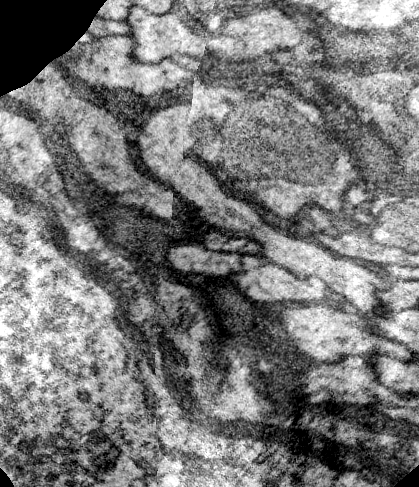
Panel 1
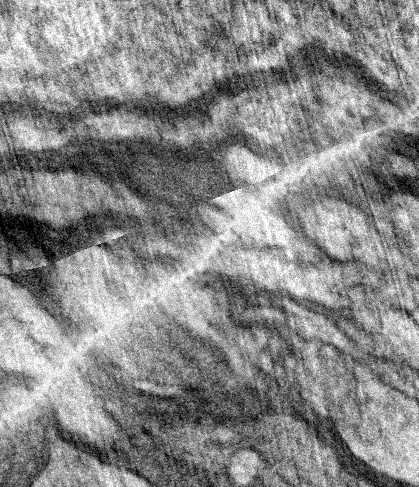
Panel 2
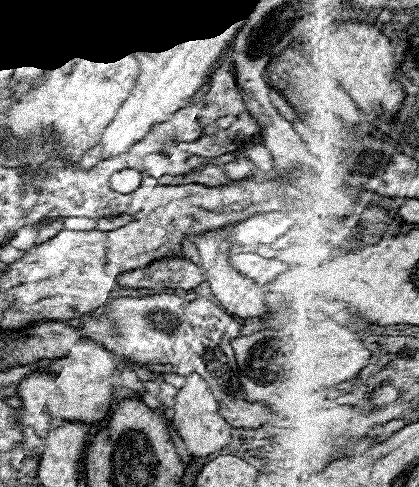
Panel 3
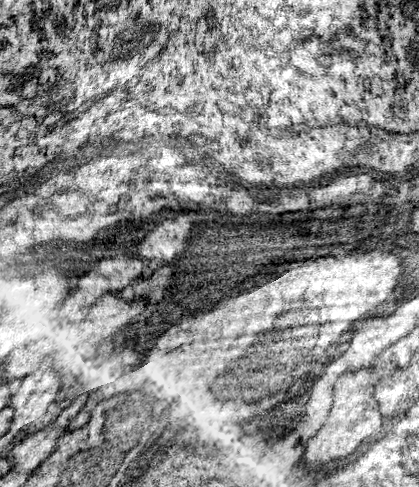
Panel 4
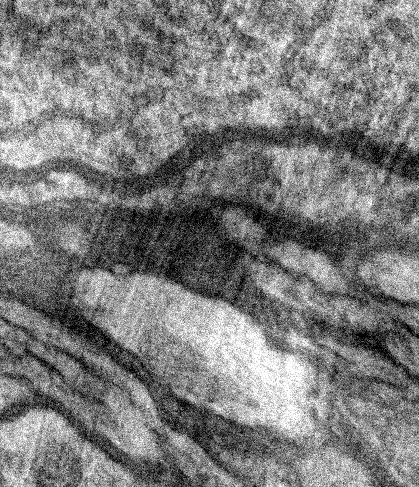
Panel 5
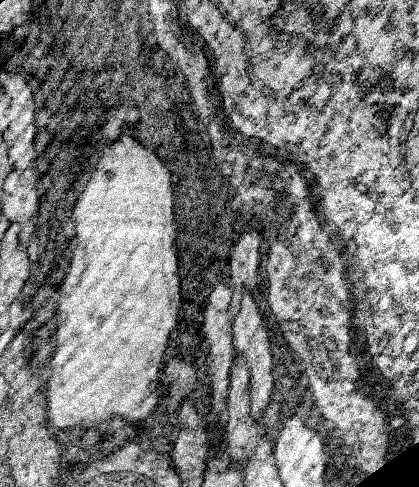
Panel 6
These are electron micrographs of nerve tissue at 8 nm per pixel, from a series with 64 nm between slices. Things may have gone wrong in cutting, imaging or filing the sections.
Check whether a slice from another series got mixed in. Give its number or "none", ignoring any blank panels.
3

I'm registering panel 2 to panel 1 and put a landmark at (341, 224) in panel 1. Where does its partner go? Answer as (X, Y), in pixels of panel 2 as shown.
(265, 324)

